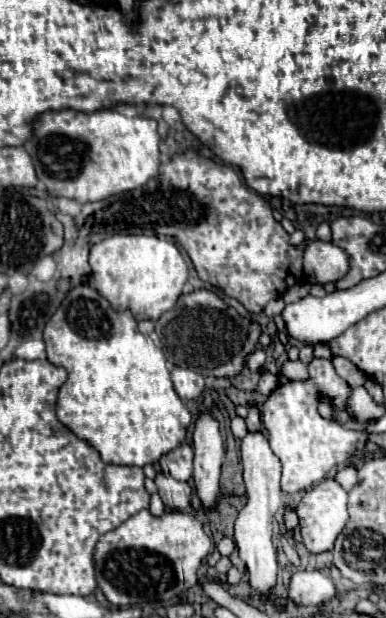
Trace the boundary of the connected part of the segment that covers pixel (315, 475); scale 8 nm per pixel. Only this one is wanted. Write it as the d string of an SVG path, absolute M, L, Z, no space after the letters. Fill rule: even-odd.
M312 359L308 365L306 381L288 381L272 391L262 407L262 423L268 431L268 443L272 451L282 459L282 491L298 493L314 487L336 465L346 465L348 459L366 447L368 435L364 431L346 429L342 423L350 421L346 410L351 388L332 367L328 359ZM320 397L331 399L332 419L324 419L318 413Z

